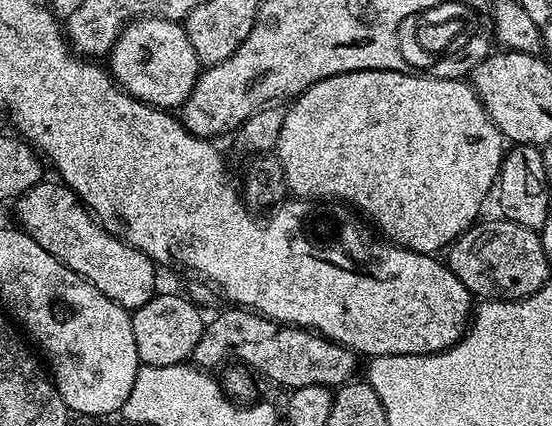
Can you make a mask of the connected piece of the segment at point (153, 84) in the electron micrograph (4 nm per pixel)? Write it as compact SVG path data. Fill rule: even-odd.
M144 16L128 23L109 52L110 59L112 78L123 90L143 103L166 111L183 105L201 70L186 28L176 20L159 16Z

